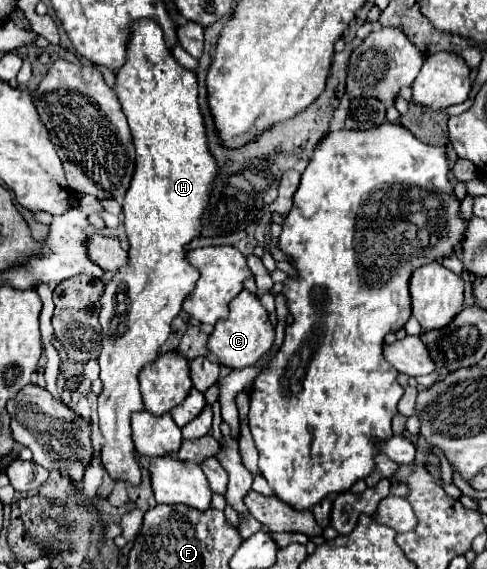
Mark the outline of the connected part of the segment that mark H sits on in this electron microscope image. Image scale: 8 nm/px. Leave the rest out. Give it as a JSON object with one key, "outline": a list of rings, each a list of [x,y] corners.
{"outline":[[[142,19],[142,21],[136,21],[134,27],[132,27],[132,37],[130,37],[130,43],[128,43],[128,59],[124,63],[124,67],[118,71],[116,75],[116,95],[122,103],[122,109],[124,109],[124,115],[128,117],[128,123],[130,123],[130,131],[132,131],[132,141],[136,145],[136,171],[134,171],[134,177],[130,181],[130,187],[124,195],[124,225],[126,225],[126,235],[128,235],[128,243],[130,243],[130,249],[128,249],[128,261],[126,261],[126,267],[122,267],[122,271],[114,273],[112,279],[104,285],[104,293],[102,293],[102,299],[100,299],[100,305],[102,305],[102,311],[100,311],[100,325],[102,325],[102,351],[98,355],[98,363],[100,363],[100,381],[102,381],[102,393],[98,395],[98,417],[100,417],[100,431],[102,431],[102,437],[104,437],[104,443],[102,443],[102,465],[104,469],[108,471],[108,475],[114,479],[114,481],[124,481],[124,483],[130,483],[130,485],[140,485],[140,467],[136,463],[136,457],[134,457],[134,443],[132,443],[132,437],[130,437],[130,415],[134,411],[142,411],[144,409],[144,403],[142,403],[142,397],[140,397],[140,385],[138,385],[138,373],[142,371],[142,367],[146,363],[152,363],[156,357],[158,357],[158,349],[164,345],[164,341],[168,339],[170,335],[170,323],[172,319],[182,311],[182,303],[184,299],[190,297],[190,293],[194,291],[194,285],[200,277],[198,269],[192,267],[186,259],[186,245],[200,237],[200,231],[202,231],[202,213],[206,209],[206,205],[210,203],[210,193],[214,189],[214,179],[216,179],[216,159],[212,157],[208,145],[206,145],[206,127],[204,127],[204,117],[202,117],[202,111],[200,111],[200,105],[198,105],[198,83],[196,83],[196,75],[188,69],[184,69],[174,57],[172,53],[168,51],[166,43],[164,43],[164,33],[160,29],[160,25],[156,21],[150,21],[150,19]]]}

